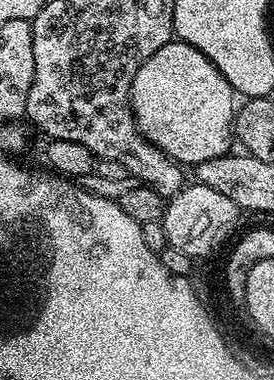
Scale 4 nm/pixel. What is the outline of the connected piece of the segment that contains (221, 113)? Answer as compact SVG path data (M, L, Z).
M174 38L170 43L160 46L160 50L156 50L156 54L152 54L152 58L148 58L148 62L144 62L144 66L140 66L140 70L136 70L136 78L132 78L132 86L130 87L130 108L134 111L134 121L138 123L138 129L141 130L143 136L150 143L154 144L167 158L174 161L175 164L183 166L195 166L202 162L208 161L210 158L220 158L222 155L229 153L232 146L232 125L236 115L236 93L233 86L224 78L224 74L220 74L218 67L214 65L204 54L200 54L200 50L196 50L196 46L185 44L183 40Z

